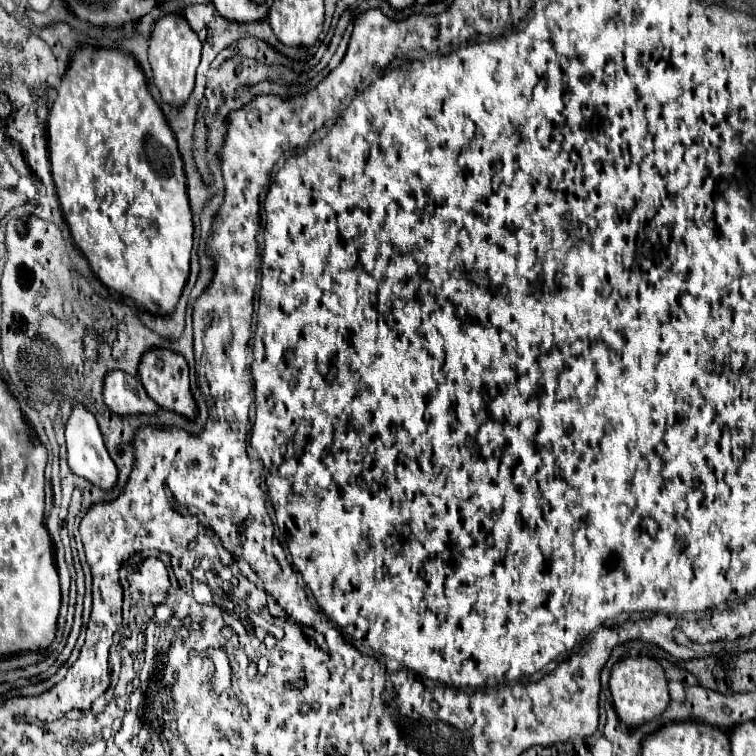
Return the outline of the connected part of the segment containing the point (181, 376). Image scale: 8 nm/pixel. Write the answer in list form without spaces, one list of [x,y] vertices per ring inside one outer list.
[[[151,347],[151,351],[147,351],[141,357],[139,363],[139,379],[147,391],[147,395],[163,409],[187,415],[189,419],[195,417],[197,413],[197,405],[193,401],[191,389],[189,389],[189,365],[183,359],[183,355],[173,353],[169,349],[159,349],[159,347]]]

